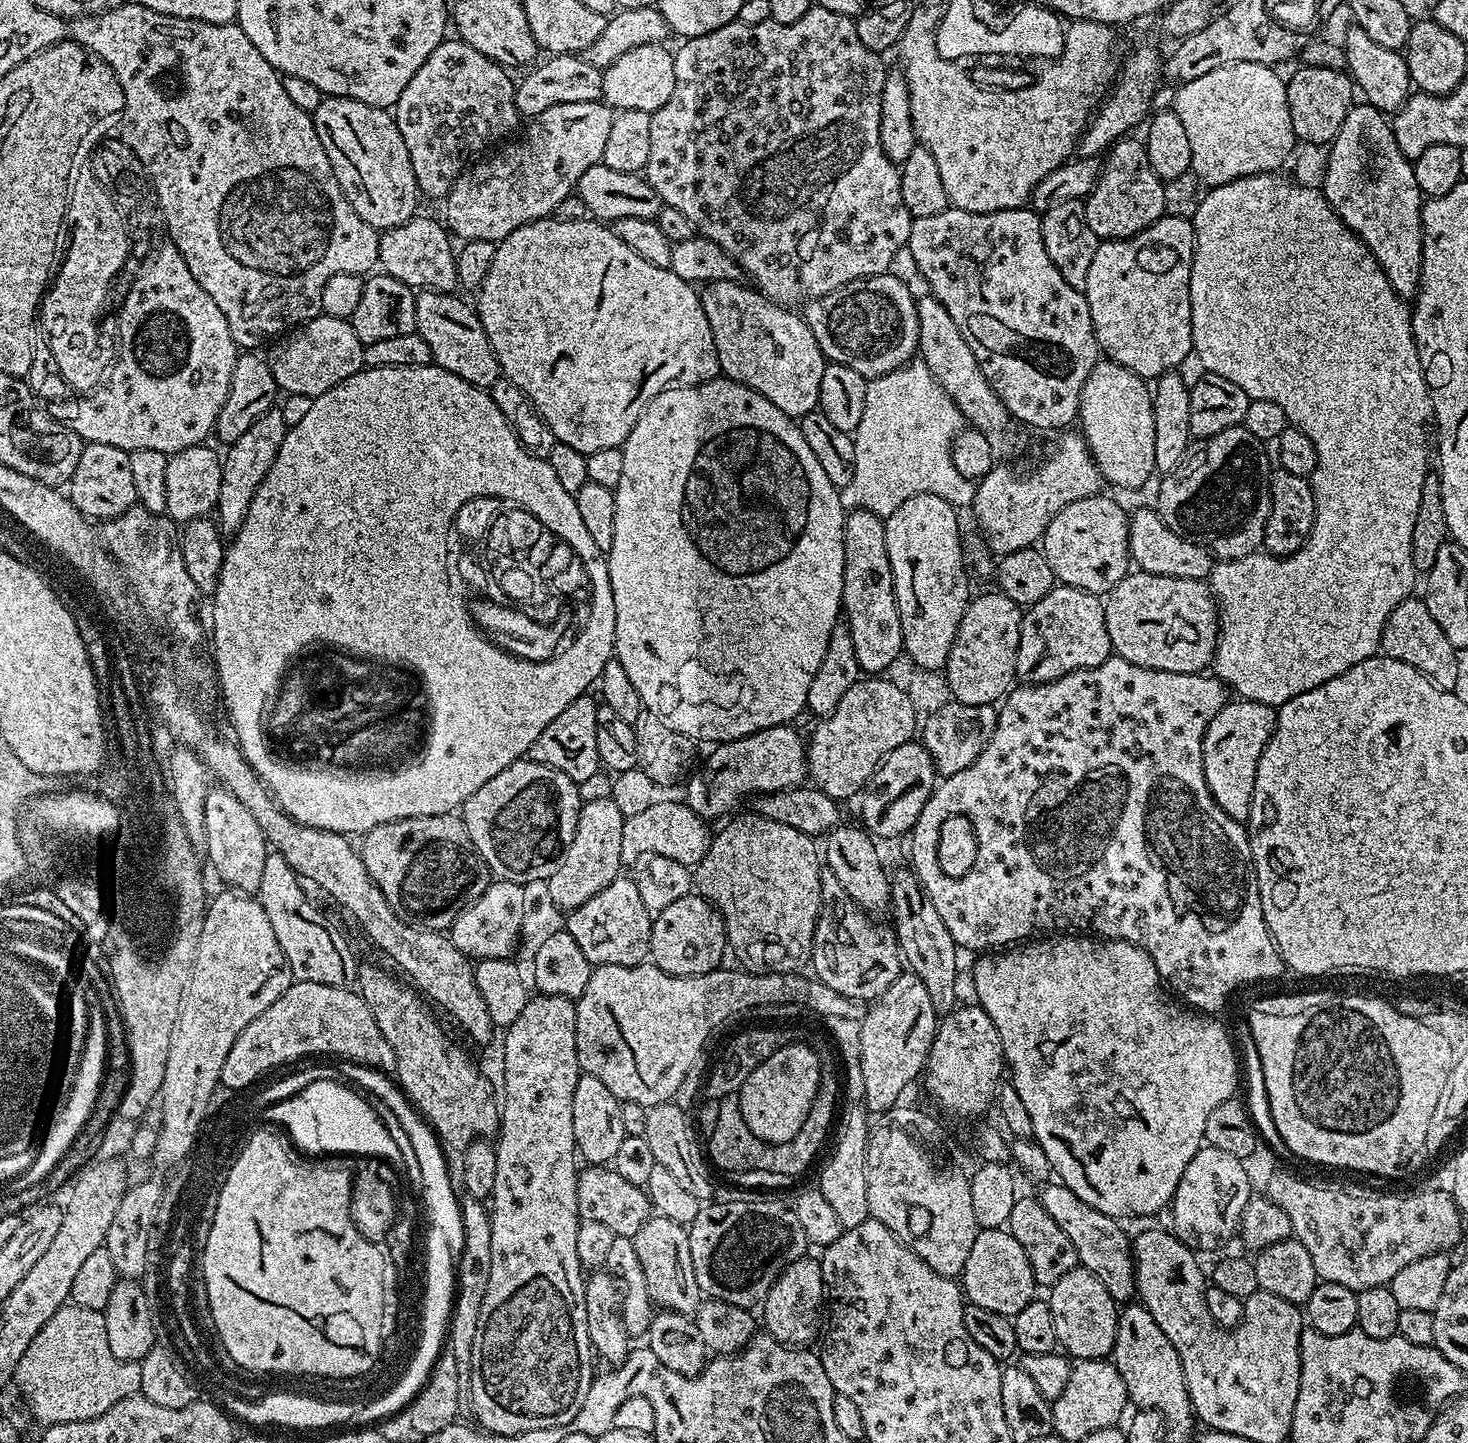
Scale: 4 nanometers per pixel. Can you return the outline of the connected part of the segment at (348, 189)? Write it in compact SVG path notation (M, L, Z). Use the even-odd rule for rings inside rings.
M324 96L311 117L342 194L370 227L383 230L402 226L417 215L414 166L391 111L354 98Z

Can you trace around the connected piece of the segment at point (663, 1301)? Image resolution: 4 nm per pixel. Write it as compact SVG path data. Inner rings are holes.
M653 1215L631 1239L653 1305L669 1312L695 1313L702 1293L698 1286L698 1278L694 1278L694 1262L690 1262L687 1227L678 1222L670 1222L670 1218Z

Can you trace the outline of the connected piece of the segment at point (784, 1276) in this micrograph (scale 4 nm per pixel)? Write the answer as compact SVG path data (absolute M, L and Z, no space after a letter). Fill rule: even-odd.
M805 1256L800 1260L795 1260L794 1263L788 1264L787 1267L783 1269L779 1278L775 1281L775 1283L772 1284L771 1290L767 1293L767 1295L764 1297L762 1301L762 1309L764 1308L764 1320L762 1316L762 1322L763 1322L763 1325L764 1325L764 1322L766 1324L765 1331L769 1335L773 1336L776 1340L782 1342L783 1344L788 1344L792 1347L803 1347L803 1346L809 1345L810 1341L812 1341L815 1337L816 1339L819 1337L819 1334L822 1328L822 1311L824 1308L825 1298L826 1298L826 1293L824 1290L824 1279L822 1278L819 1261L815 1257L813 1257L812 1259L811 1256Z

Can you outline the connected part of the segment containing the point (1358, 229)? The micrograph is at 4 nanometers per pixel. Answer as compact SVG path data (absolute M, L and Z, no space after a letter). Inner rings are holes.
M1375 110L1356 111L1348 111L1338 134L1330 141L1327 149L1322 181L1324 200L1336 211L1337 218L1350 229L1353 236L1368 247L1370 254L1374 254L1396 293L1412 298L1420 285L1420 263L1424 245L1422 208L1425 197L1418 186L1418 178L1414 178L1413 161L1405 158L1402 150L1398 150L1389 117Z

